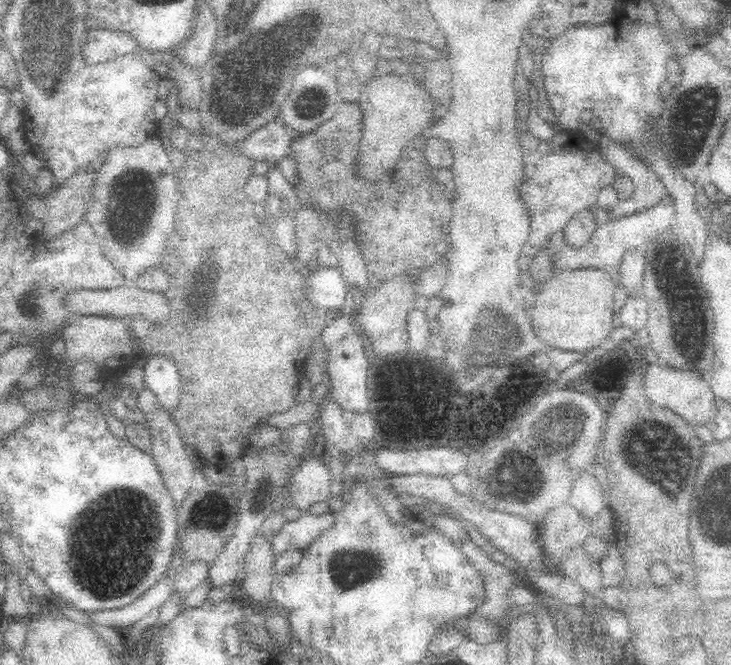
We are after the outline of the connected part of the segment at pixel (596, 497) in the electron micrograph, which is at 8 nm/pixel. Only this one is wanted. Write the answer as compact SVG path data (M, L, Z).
M590 472L578 474L572 482L570 504L586 516L596 516L604 508L604 488Z

